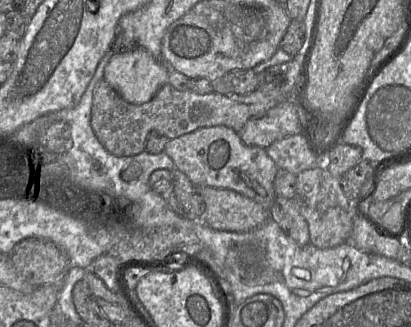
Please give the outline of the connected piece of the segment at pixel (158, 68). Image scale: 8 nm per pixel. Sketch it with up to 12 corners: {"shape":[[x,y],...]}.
{"shape":[[142,47],[114,53],[104,80],[135,105],[168,78]]}

